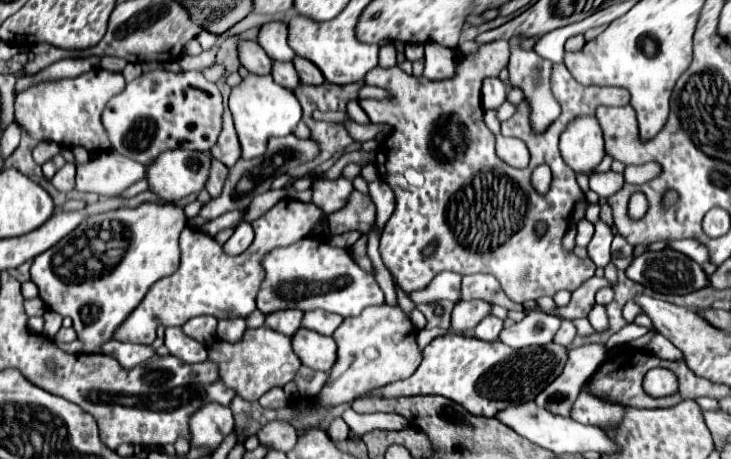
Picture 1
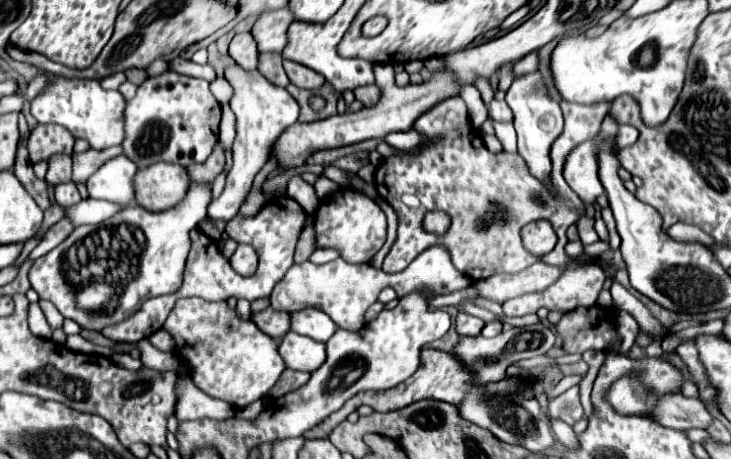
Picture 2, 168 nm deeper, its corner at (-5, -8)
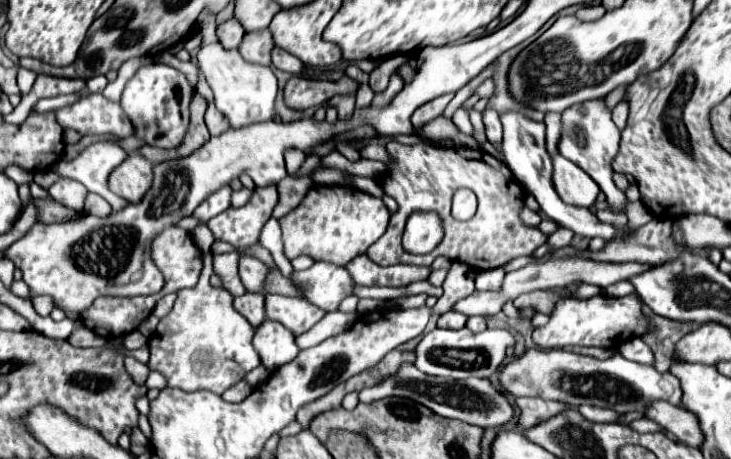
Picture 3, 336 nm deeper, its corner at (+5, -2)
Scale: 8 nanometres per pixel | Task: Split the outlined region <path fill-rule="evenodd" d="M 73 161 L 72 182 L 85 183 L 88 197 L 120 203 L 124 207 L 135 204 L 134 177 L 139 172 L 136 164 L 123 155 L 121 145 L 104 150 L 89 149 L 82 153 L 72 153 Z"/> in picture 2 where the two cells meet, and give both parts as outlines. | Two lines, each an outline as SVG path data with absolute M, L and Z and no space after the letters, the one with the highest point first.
M121 145L104 150L89 149L82 153L72 153L73 172L71 181L75 183L86 183L86 180L97 172L102 164L105 164L111 158L115 158L115 156L119 156L119 154L123 154Z
M125 155L111 158L86 180L88 197L120 203L124 207L135 204L134 177L137 172L139 168Z

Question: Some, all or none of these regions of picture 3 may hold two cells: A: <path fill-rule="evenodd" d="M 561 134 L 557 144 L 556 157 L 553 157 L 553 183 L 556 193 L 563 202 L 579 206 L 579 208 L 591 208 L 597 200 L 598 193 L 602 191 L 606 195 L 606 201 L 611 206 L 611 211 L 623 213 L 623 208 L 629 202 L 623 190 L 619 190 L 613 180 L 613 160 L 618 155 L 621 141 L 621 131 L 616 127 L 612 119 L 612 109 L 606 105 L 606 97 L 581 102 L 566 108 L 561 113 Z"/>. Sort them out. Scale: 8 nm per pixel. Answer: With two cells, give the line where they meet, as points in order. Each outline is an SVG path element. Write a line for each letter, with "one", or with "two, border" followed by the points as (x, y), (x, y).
A: two, border (558, 155), (562, 155), (578, 165), (595, 182), (600, 190)

